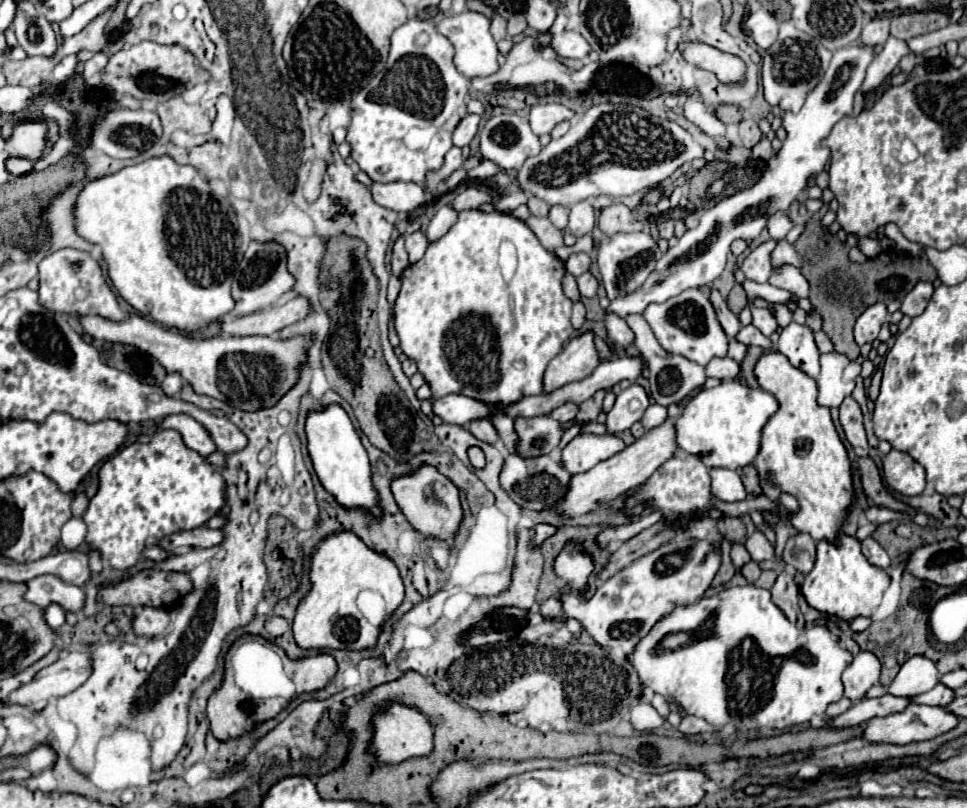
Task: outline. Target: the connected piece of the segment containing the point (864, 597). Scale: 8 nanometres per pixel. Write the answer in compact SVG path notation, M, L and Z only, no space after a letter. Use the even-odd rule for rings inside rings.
M841 534L839 544L831 544L825 540L817 542L817 560L813 570L805 576L801 592L811 608L837 616L839 620L851 622L857 616L871 616L881 604L887 586L889 586L887 572L867 562L867 558L861 552L859 540Z

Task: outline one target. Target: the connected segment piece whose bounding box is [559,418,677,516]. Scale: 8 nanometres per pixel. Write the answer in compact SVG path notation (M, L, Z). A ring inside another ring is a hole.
M667 418L661 426L651 428L647 434L637 438L631 446L627 446L623 452L599 462L587 472L573 474L571 484L569 484L569 494L561 502L561 514L565 516L583 516L591 510L595 510L603 502L611 502L613 498L625 494L627 490L643 484L649 474L653 474L663 462L667 462L677 450L675 442L675 424L671 418Z

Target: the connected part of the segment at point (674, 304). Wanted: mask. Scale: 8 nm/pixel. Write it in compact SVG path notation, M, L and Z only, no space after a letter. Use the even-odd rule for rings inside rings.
M685 290L669 302L647 306L643 318L649 322L659 344L671 354L685 356L687 360L697 362L701 366L707 366L711 358L727 356L727 336L721 330L709 296L703 290Z

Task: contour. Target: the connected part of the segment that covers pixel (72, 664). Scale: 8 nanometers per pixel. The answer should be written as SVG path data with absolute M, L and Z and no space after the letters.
M71 652L67 658L61 658L55 664L39 670L29 684L13 690L7 702L39 710L41 704L47 704L47 700L67 696L75 688L79 688L85 682L85 678L89 678L89 670L89 654Z

